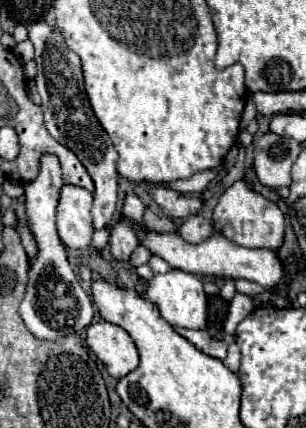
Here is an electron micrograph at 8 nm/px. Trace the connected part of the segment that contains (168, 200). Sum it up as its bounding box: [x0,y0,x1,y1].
[149,185,203,217]

